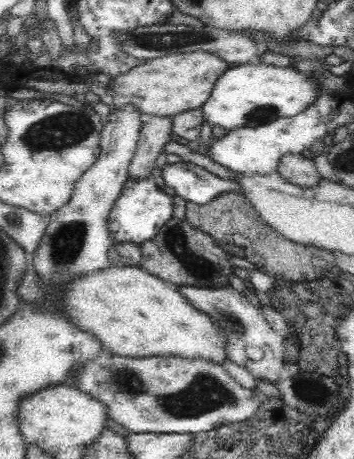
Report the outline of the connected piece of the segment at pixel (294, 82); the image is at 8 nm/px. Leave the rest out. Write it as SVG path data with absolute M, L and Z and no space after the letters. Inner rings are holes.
M260 63L229 67L219 75L207 101L199 107L203 124L233 131L240 127L259 127L278 117L293 117L315 101L315 82L306 74L290 67L275 67Z

